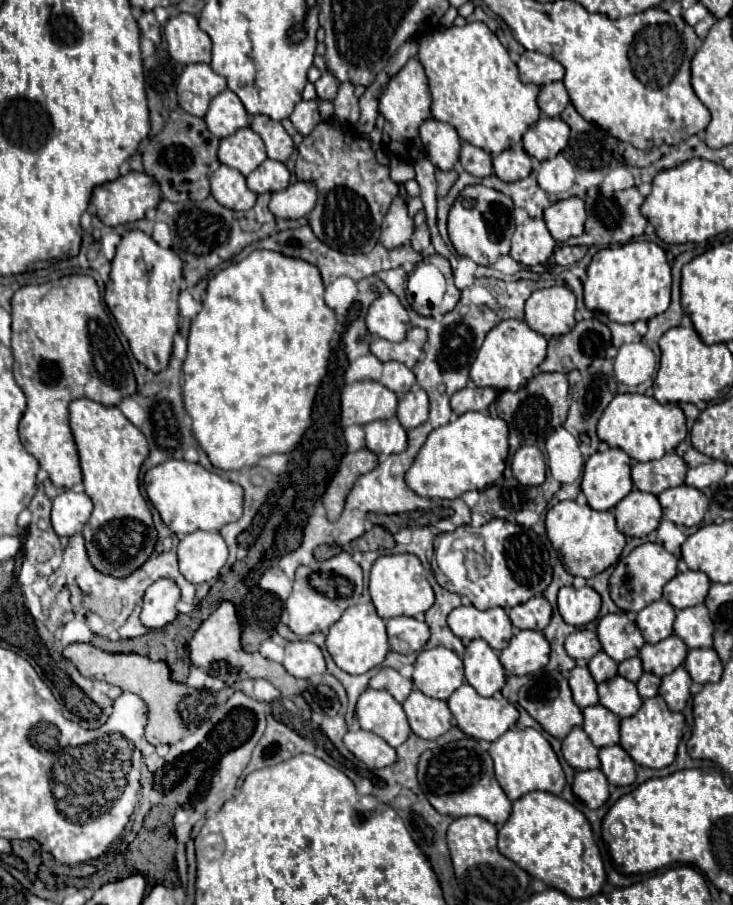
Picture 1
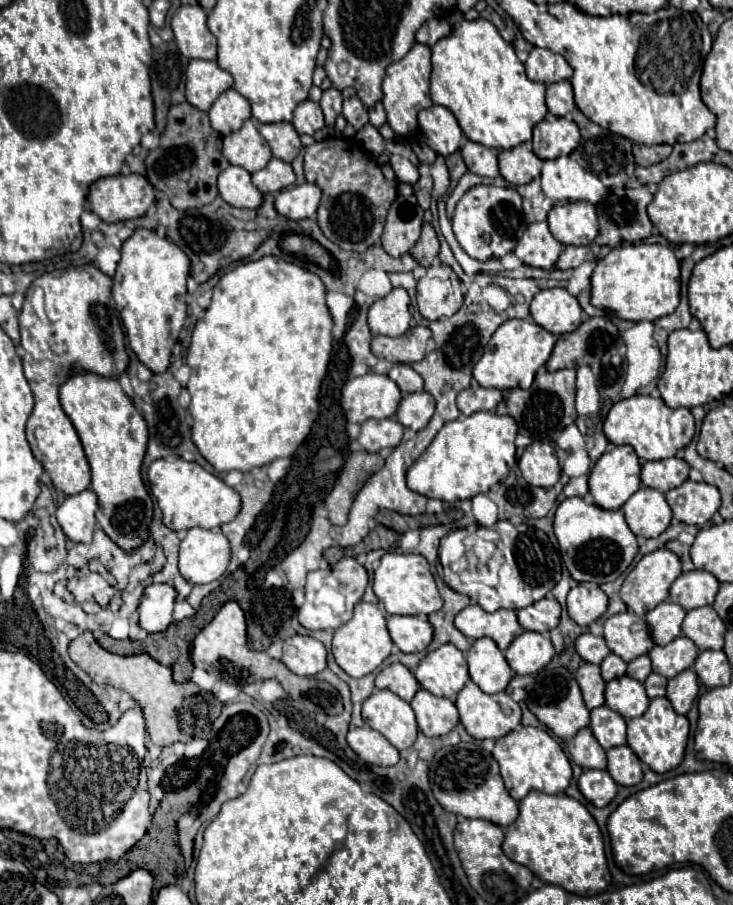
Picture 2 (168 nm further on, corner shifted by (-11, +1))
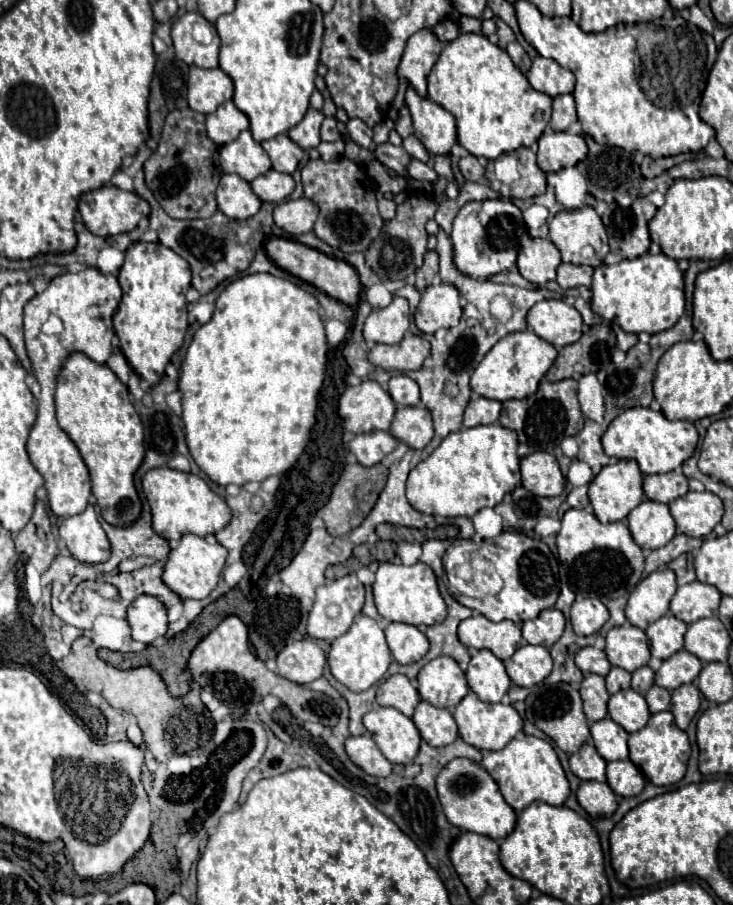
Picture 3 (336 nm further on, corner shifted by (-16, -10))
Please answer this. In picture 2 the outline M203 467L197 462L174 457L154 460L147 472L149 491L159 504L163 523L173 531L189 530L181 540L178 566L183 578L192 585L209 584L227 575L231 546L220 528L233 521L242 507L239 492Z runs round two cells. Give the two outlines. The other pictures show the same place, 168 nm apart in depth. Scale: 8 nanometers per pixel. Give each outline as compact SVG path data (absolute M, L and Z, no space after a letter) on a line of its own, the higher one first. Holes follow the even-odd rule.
M180 457L156 459L148 467L149 491L159 504L163 523L173 531L196 527L220 529L233 521L241 511L242 499L239 492L203 467Z
M190 528L181 540L178 566L183 578L192 585L209 584L227 575L229 560L229 539L220 529Z

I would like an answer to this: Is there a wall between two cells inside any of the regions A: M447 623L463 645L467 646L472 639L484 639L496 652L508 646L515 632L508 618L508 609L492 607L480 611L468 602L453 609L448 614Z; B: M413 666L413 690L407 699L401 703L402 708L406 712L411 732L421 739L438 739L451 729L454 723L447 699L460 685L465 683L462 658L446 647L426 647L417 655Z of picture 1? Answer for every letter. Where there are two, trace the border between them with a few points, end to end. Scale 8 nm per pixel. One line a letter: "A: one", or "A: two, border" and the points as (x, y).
A: one
B: two, border (413, 688), (418, 688), (429, 696), (446, 701)

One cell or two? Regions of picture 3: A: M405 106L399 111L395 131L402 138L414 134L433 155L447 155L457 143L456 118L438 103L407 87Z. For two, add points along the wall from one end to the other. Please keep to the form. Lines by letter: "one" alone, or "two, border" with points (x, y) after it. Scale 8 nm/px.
A: two, border (405, 105), (408, 109), (413, 133)

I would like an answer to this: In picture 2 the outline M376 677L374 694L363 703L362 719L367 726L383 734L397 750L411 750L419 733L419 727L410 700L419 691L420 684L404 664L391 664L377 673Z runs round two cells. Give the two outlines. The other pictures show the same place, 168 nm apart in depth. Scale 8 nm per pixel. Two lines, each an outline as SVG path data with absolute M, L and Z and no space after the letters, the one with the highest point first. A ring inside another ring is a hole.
M391 664L377 673L376 677L375 690L391 690L407 703L410 703L415 693L419 691L420 684L417 678L405 668L404 664Z
M378 689L363 703L362 719L399 751L412 749L419 727L410 703L391 690Z

